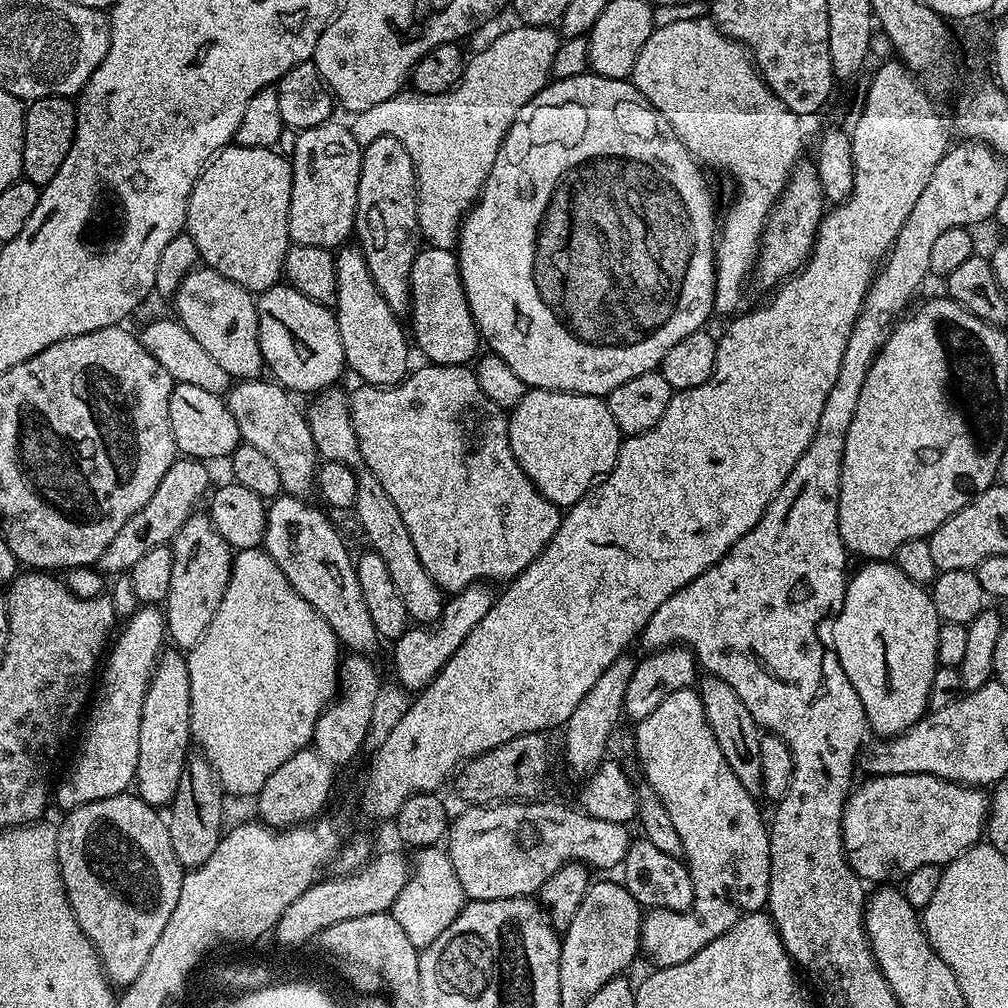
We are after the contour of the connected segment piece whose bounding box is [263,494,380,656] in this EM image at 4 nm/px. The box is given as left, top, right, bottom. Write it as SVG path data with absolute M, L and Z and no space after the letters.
M281 494L269 503L263 543L265 552L274 558L294 590L330 623L330 628L347 651L371 655L380 646L380 639L374 630L370 610L363 601L353 555L349 554L327 516L306 503L301 497L287 494Z

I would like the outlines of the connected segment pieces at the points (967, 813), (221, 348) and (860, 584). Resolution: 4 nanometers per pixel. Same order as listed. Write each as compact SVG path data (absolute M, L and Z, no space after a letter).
M890 774L889 776L873 776L865 779L865 784L857 783L851 789L850 795L844 806L844 817L840 820L840 829L842 830L842 842L844 843L844 853L848 859L848 865L854 869L857 876L865 882L871 882L873 885L880 886L885 882L900 882L904 877L914 874L914 870L918 870L918 866L923 864L939 864L947 866L953 860L957 860L959 856L965 852L966 849L972 847L973 844L981 843L982 837L986 832L986 825L988 823L988 814L990 811L990 800L987 795L984 796L979 787L965 786L956 784L952 780L943 780L937 776L930 774Z
M197 266L193 268L190 274L186 274L186 278L180 280L180 285L174 293L175 300L175 319L179 320L180 325L187 332L194 334L194 339L214 357L218 366L222 366L222 370L226 370L229 378L236 382L254 380L265 371L266 365L258 342L257 297L253 293L247 292L242 286L238 286L238 282L230 282L230 278L218 274L213 268Z
M874 560L861 563L859 566L861 568L856 573L855 571L851 573L848 589L844 591L842 610L836 616L832 627L832 648L836 651L838 662L842 662L842 670L846 670L846 678L850 678L854 690L858 690L858 698L862 698L862 706L868 719L869 729L873 733L876 731L877 737L891 738L900 735L901 732L907 732L910 726L914 726L929 711L928 695L930 694L930 682L934 678L934 670L938 666L936 651L938 650L938 630L942 621L938 610L934 610L931 591L918 582L910 582L910 578L906 578L906 574L902 574L902 570L898 570L896 563L887 560Z

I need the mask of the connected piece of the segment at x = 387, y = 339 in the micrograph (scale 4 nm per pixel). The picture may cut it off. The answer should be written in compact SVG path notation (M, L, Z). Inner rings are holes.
M344 246L335 253L336 258L336 273L338 274L338 294L336 295L336 321L338 322L338 334L342 338L342 350L344 351L344 363L349 369L352 368L361 377L359 378L365 384L373 384L376 388L392 388L395 384L401 384L408 376L410 365L408 365L408 344L410 348L410 340L406 335L406 328L400 325L401 317L397 313L390 310L390 306L386 306L386 298L382 298L382 294L378 294L378 286L374 286L374 278L370 278L370 270L366 266L366 258L360 252L359 247Z

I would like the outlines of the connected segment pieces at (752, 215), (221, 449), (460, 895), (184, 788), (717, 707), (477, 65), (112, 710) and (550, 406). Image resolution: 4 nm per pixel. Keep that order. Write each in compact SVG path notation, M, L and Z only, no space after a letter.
M690 18L682 22L670 22L670 26L653 27L650 38L646 38L646 46L642 46L642 50L634 62L634 70L632 71L630 82L651 102L652 107L660 111L662 118L666 118L666 122L674 130L674 134L678 134L682 146L686 146L686 150L692 156L693 161L699 162L701 165L709 164L712 168L721 168L736 183L736 197L733 198L732 205L725 212L723 209L722 219L718 224L718 235L714 241L716 246L716 293L712 299L713 309L717 313L732 311L732 313L735 313L737 311L735 308L739 306L740 299L744 296L744 283L747 280L749 283L756 266L756 251L760 248L760 236L764 232L764 224L768 221L770 210L776 205L776 199L782 194L782 190L790 178L792 169L796 167L798 161L801 159L802 153L800 153L800 147L804 144L804 132L800 129L800 124L802 124L801 117L795 116L769 90L760 73L756 71L756 65L748 49L736 40L731 40L726 34L722 34L719 28L708 18Z
M173 383L170 394L170 430L174 434L176 451L181 457L213 462L231 457L232 451L242 443L238 422L230 414L224 396L210 394L198 386Z
M424 846L417 852L420 853L416 856L416 864L414 860L406 886L402 886L402 892L392 903L390 911L394 918L398 918L398 926L406 930L410 942L423 950L430 942L434 942L434 938L438 938L438 934L442 934L442 930L446 930L446 926L450 926L450 922L454 922L454 918L458 918L464 909L466 897L443 847Z
M203 754L189 755L184 762L178 790L166 812L166 823L170 830L170 846L174 846L174 854L181 868L187 870L202 866L202 862L206 862L206 858L214 854L214 846L218 846L226 828L224 799L226 799L226 793L221 788L220 780L208 759Z
M701 675L698 680L698 691L702 698L702 710L706 710L706 722L710 722L710 730L714 730L714 739L718 742L718 750L722 750L722 758L726 758L730 770L746 786L752 796L759 797L762 792L762 746L760 737L762 729L754 722L750 710L742 703L742 698L734 694L734 686L730 686L722 678Z
M520 24L515 27L498 33L473 60L471 57L464 65L463 80L456 87L451 88L449 92L422 94L415 90L401 90L394 98L386 98L386 102L378 102L378 106L370 106L370 110L362 110L351 117L350 127L352 129L352 137L361 146L374 142L374 138L378 138L379 136L398 138L398 142L402 142L402 146L406 146L406 154L410 154L410 158L414 162L414 170L416 171L416 213L418 214L418 226L420 227L423 243L429 248L455 249L459 245L460 226L464 223L464 217L472 211L474 205L479 201L480 193L484 191L486 178L494 166L494 158L498 158L498 150L502 146L502 142L506 138L510 126L518 118L518 110L522 110L522 106L526 106L526 102L530 102L553 79L554 54L558 54L561 37L551 27L539 28L538 26L530 26L529 24Z
M140 606L123 626L125 628L121 630L120 637L119 632L115 637L116 645L114 640L103 661L98 687L86 712L88 725L84 728L80 757L72 764L68 784L60 784L57 788L55 785L54 804L61 810L77 808L86 802L98 802L102 798L123 796L133 787L136 779L142 702L146 698L148 680L156 668L156 659L162 651L160 643L166 640L166 625L159 607Z
M545 388L529 390L522 402L511 409L508 416L508 437L510 450L514 450L518 466L522 466L522 470L531 478L532 485L554 506L576 504L597 482L603 480L616 465L622 443L622 434L614 422L614 414L610 414L607 399Z

